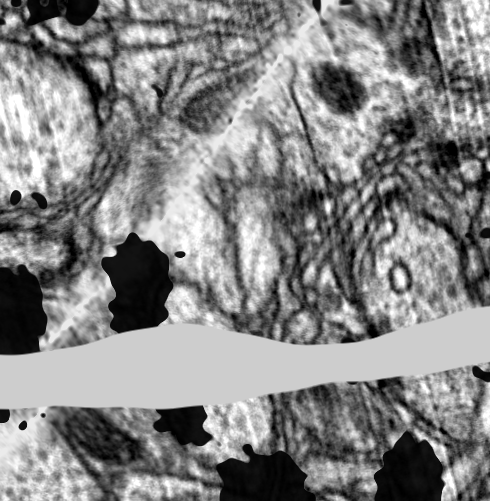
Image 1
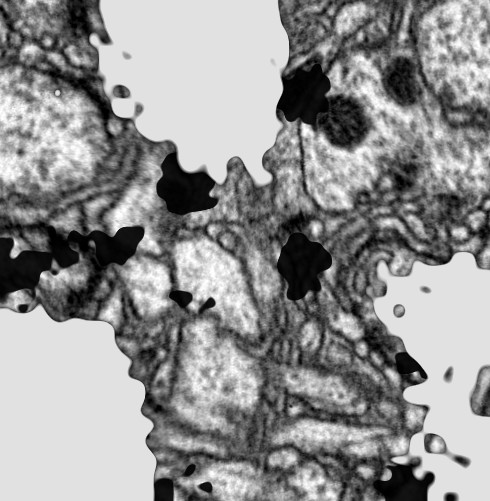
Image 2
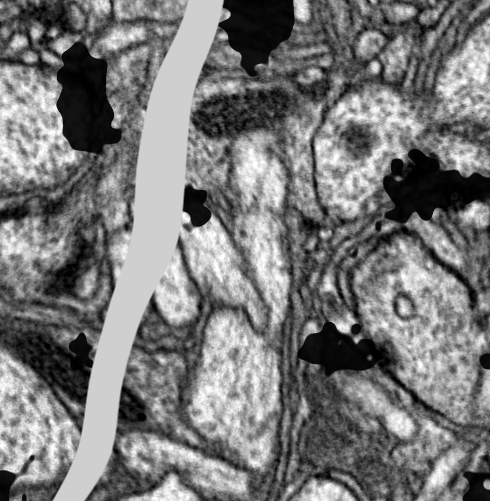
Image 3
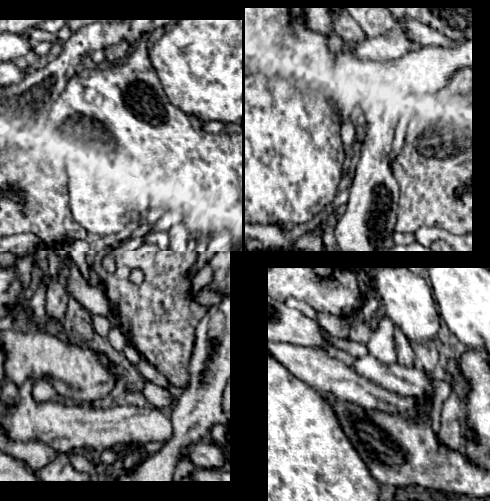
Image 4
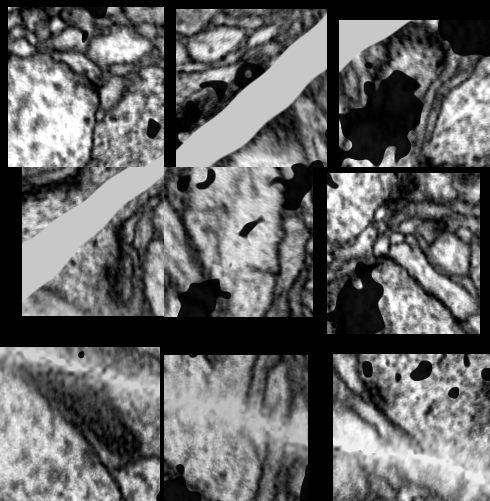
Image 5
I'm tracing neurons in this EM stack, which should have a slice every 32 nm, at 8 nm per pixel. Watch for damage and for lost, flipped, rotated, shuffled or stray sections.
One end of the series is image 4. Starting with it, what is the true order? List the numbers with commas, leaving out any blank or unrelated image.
4, 2, 1, 3, 5

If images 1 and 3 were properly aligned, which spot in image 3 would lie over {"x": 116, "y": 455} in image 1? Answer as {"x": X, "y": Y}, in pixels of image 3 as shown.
{"x": 124, "y": 414}

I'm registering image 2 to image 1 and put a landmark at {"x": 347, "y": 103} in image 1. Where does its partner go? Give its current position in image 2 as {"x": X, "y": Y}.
{"x": 347, "y": 134}

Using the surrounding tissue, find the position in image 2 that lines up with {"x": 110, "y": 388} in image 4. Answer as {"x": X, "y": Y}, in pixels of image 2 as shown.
{"x": 367, "y": 405}

